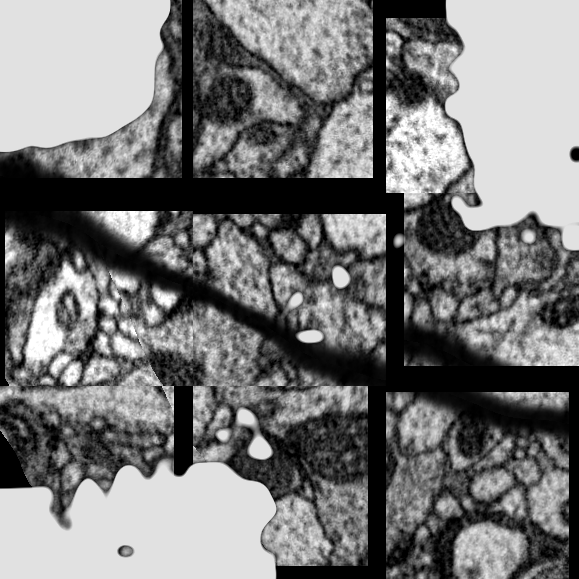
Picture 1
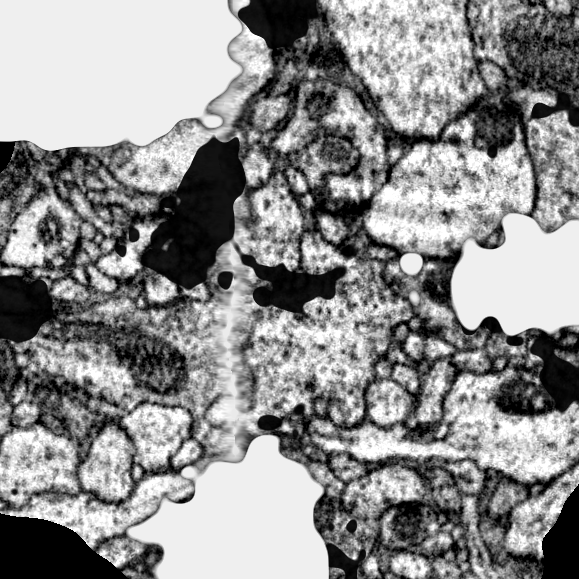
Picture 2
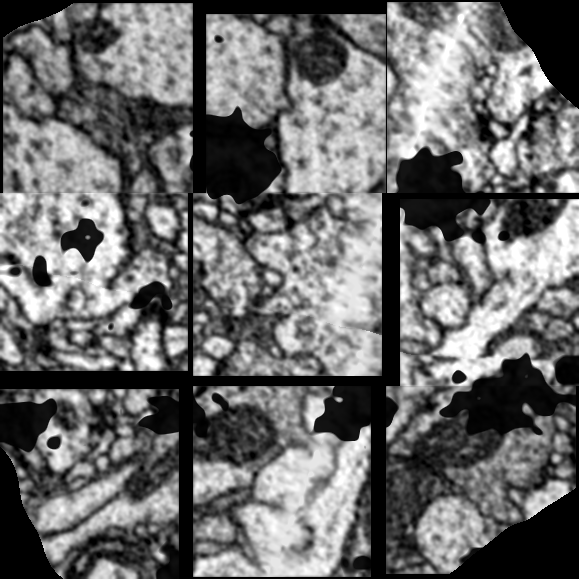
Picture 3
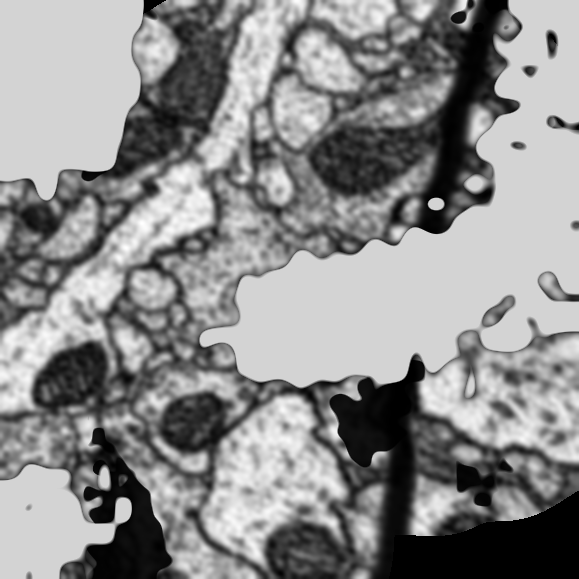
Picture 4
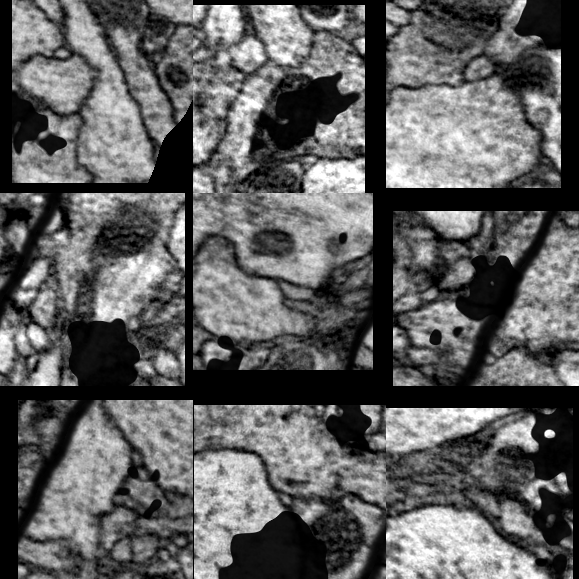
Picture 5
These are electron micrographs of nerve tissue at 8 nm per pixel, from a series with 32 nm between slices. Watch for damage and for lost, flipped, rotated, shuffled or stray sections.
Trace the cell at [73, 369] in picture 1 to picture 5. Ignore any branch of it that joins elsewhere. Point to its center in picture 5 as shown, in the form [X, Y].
[36, 333]

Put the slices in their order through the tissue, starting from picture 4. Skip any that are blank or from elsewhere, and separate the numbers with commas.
4, 3, 2, 5, 1

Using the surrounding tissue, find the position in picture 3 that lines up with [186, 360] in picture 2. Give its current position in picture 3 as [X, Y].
[254, 411]

